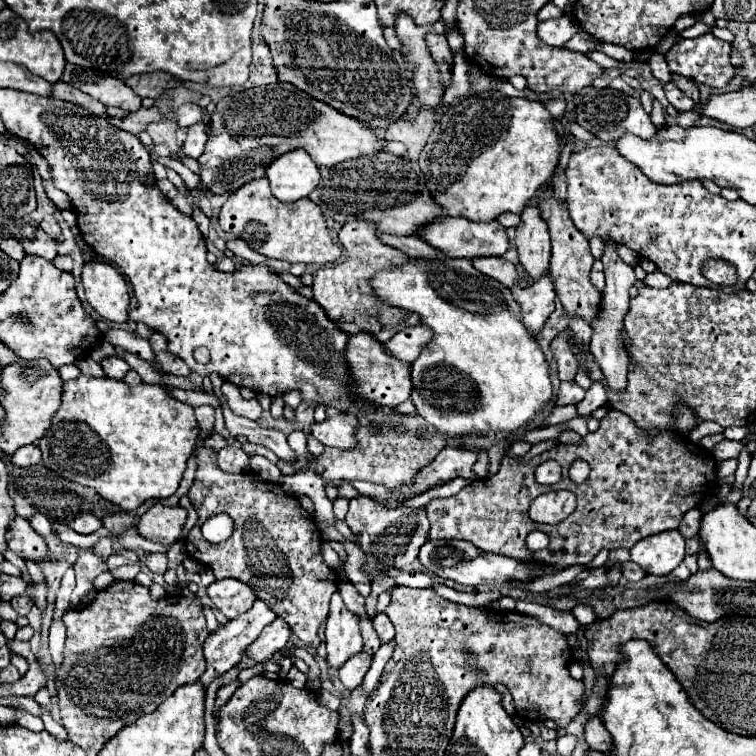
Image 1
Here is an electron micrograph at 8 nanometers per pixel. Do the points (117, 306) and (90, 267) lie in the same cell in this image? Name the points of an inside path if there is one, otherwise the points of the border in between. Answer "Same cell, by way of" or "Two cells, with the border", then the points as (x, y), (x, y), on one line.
Same cell, by way of (120, 302), (91, 284)

